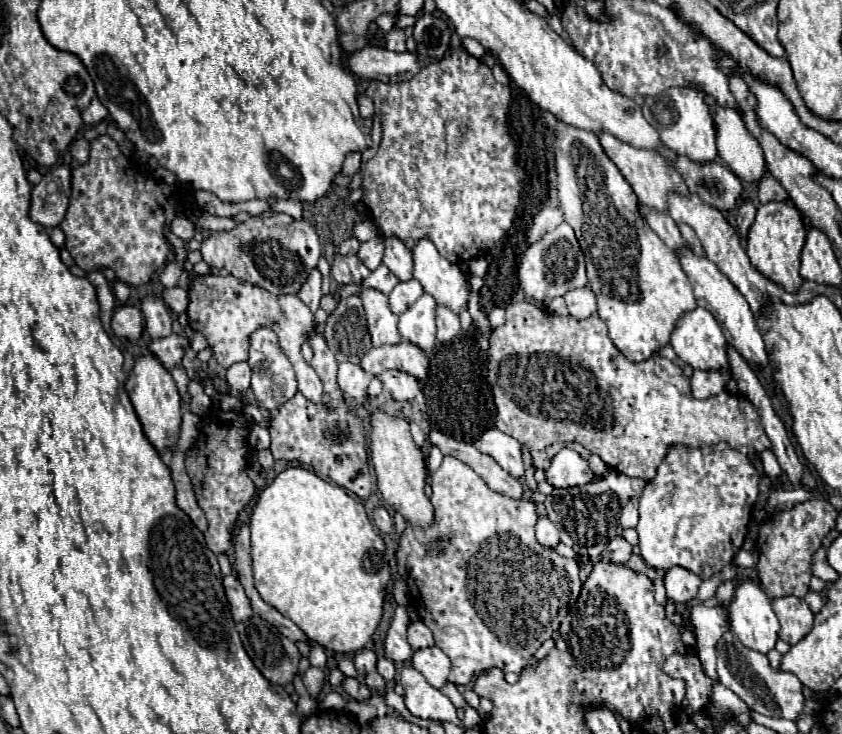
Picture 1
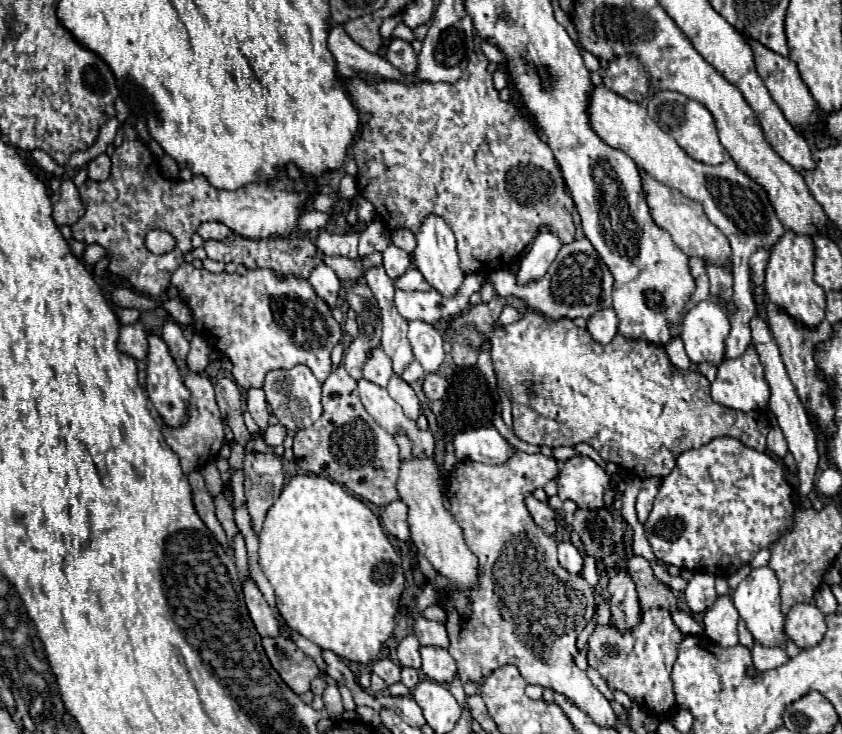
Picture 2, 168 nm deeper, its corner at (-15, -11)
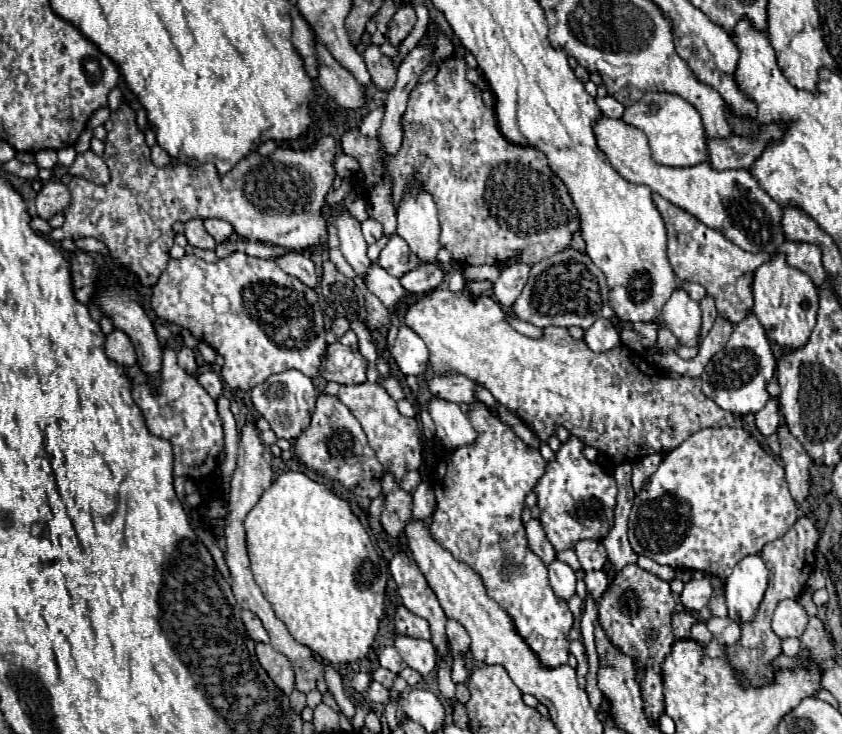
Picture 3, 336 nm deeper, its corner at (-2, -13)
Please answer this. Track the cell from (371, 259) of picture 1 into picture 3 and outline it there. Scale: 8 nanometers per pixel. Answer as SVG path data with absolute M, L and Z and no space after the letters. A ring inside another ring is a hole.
M391 236L387 246L381 250L381 256L377 260L389 274L401 278L403 274L415 270L421 262L419 258L409 250L409 244L401 236Z

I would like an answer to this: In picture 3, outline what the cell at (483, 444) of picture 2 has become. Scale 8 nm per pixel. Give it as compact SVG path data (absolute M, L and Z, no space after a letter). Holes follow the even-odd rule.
M431 398L429 402L429 414L437 428L439 442L453 450L465 444L471 444L477 438L475 428L469 424L467 416L459 410L457 404L451 404L447 400Z

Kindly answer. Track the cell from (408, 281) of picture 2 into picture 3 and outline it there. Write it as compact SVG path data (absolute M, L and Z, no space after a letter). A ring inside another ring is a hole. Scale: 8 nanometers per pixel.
M421 264L401 278L401 286L411 294L427 294L445 284L445 272L439 264Z

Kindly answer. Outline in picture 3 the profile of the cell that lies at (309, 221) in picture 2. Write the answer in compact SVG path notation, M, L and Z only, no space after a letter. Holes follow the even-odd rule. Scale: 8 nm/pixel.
M345 200L343 204L347 204L349 212L351 212L351 214L355 214L355 218L357 218L359 222L363 222L369 218L367 212L365 212L365 202L363 202L363 200L355 200L355 202Z

